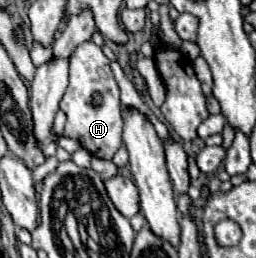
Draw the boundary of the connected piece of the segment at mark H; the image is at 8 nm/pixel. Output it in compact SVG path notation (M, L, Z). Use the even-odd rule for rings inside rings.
M83 42L75 48L75 52L69 58L69 86L65 90L65 96L61 98L59 108L67 114L65 122L65 136L75 138L81 142L81 146L97 158L111 160L113 154L121 146L121 132L123 132L123 116L121 116L121 104L119 104L119 86L111 74L109 60L101 52L101 48L93 42ZM101 94L101 104L93 104L93 96Z

